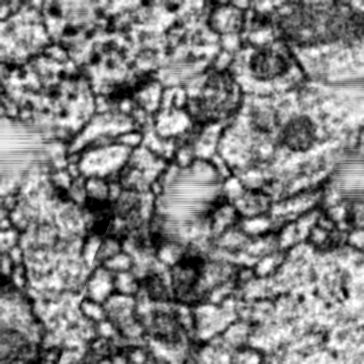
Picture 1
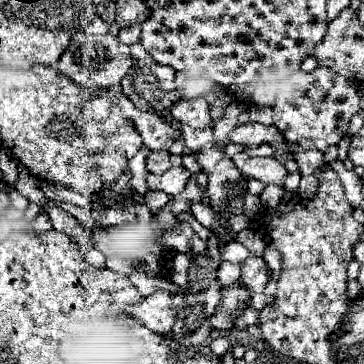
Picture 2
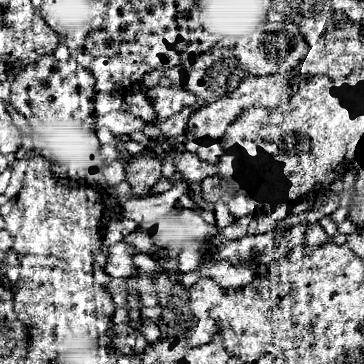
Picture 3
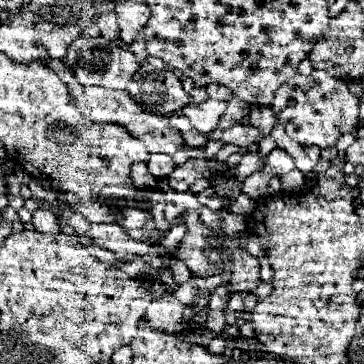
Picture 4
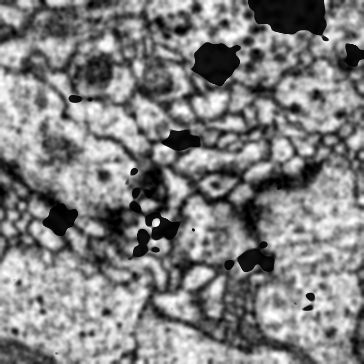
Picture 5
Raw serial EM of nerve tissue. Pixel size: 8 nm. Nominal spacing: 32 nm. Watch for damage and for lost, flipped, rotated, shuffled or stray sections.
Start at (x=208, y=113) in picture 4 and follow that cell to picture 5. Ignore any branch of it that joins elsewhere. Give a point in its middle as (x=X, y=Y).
(x=213, y=104)

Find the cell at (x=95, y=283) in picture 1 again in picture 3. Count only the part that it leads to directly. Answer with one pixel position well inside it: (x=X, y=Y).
(x=119, y=264)

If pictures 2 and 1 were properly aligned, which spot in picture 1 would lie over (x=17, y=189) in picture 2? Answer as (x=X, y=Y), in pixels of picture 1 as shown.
(x=342, y=200)

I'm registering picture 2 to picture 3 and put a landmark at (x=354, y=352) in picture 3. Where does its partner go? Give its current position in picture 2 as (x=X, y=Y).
(x=3, y=339)

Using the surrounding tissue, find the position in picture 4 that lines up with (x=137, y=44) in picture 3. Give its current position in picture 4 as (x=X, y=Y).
(x=232, y=57)

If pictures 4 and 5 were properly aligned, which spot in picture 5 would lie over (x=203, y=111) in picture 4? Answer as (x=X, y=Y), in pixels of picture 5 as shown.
(x=205, y=98)

